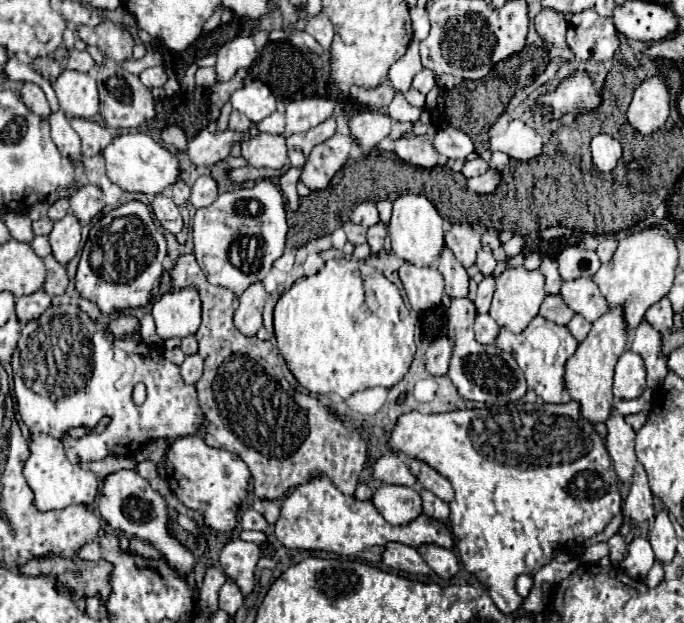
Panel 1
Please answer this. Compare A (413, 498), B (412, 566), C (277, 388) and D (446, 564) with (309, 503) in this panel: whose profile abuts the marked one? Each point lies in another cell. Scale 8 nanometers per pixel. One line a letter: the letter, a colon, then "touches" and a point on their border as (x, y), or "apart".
A: touches (388, 521)
B: touches (396, 542)
C: touches (320, 475)
D: touches (436, 544)

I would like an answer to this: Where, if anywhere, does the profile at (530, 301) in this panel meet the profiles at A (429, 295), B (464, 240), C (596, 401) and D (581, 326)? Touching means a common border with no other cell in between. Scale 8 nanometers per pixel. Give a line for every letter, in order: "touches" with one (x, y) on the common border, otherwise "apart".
A: apart
B: apart
C: apart
D: apart

